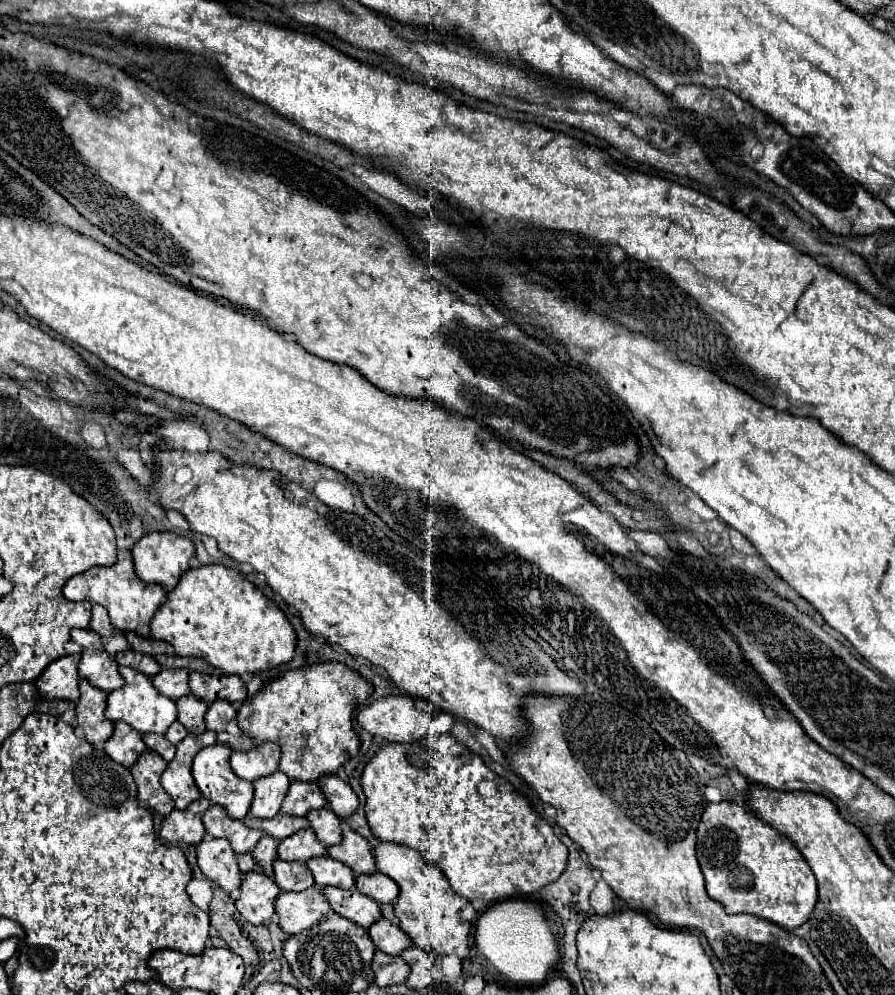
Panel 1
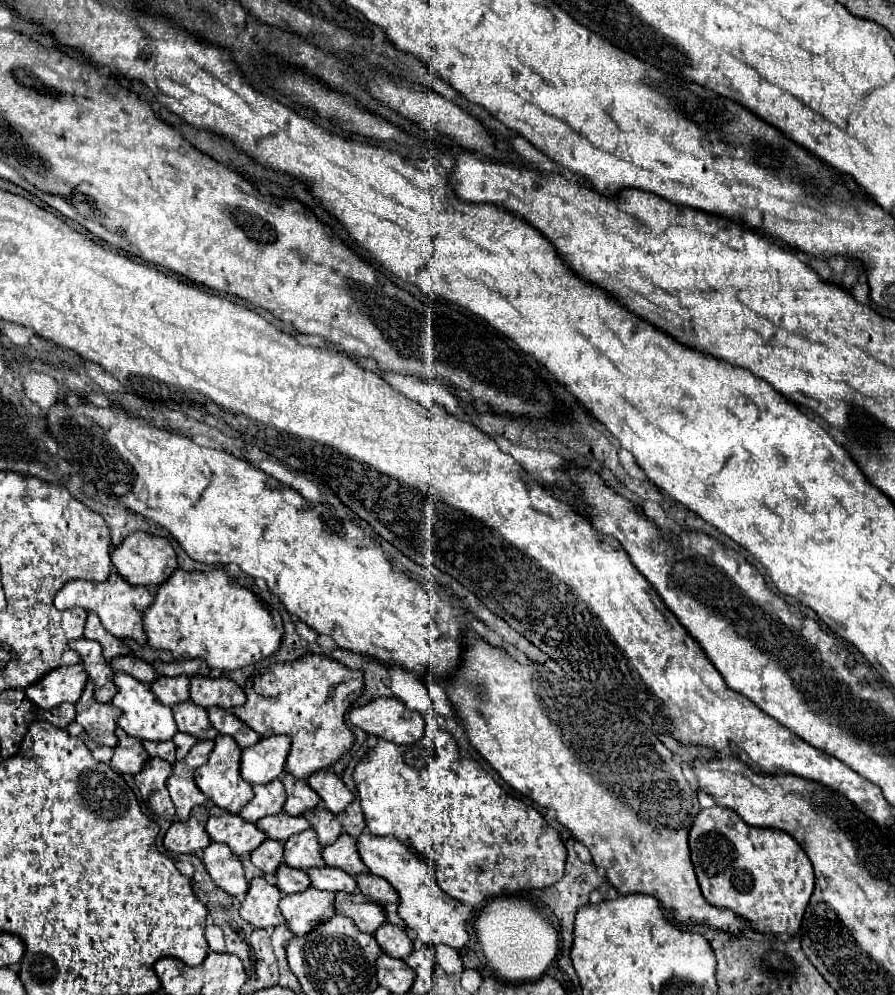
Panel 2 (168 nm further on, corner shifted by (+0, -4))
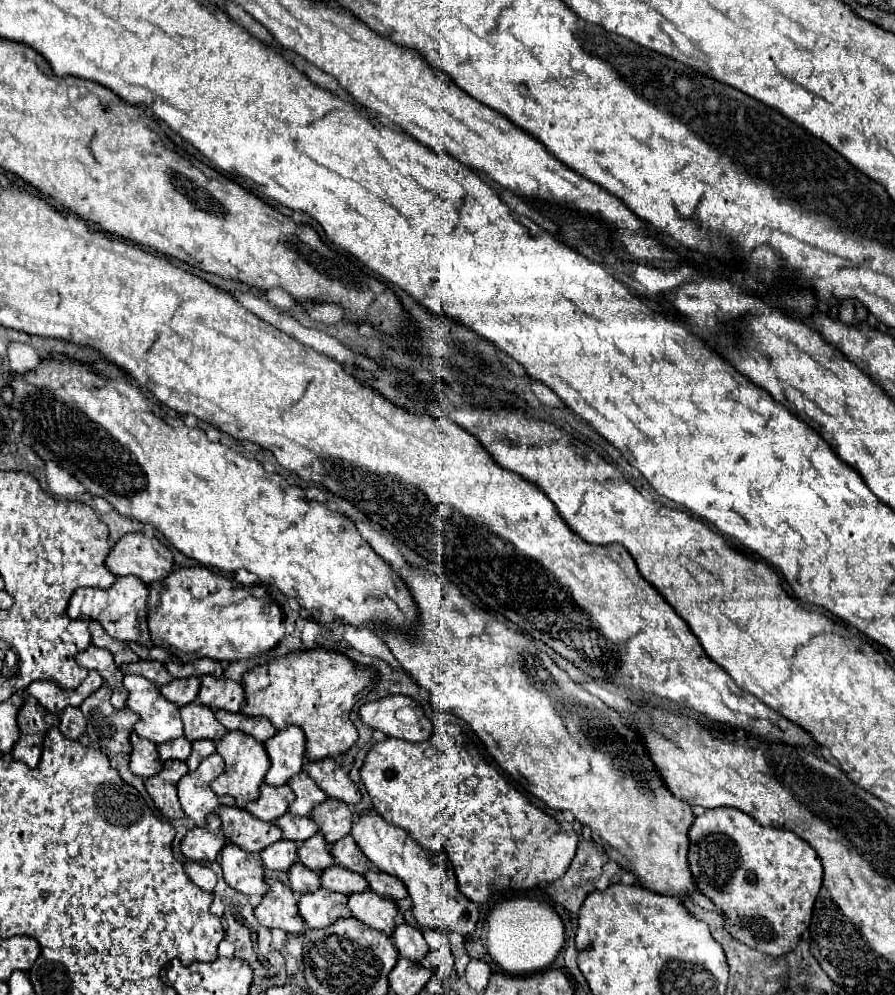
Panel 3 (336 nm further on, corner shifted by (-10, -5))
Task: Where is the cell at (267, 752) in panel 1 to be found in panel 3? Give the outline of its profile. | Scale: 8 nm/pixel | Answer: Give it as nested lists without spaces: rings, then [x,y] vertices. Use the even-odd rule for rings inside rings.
[[[287,727],[277,731],[275,737],[263,743],[269,755],[271,767],[265,775],[267,785],[285,785],[293,775],[303,769],[305,759],[305,735],[299,727]]]

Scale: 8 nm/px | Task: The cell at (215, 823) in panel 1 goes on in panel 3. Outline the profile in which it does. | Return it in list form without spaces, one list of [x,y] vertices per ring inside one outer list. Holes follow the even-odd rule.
[[[219,805],[219,817],[223,821],[221,827],[225,837],[247,853],[259,853],[271,843],[283,839],[281,829],[277,825],[263,823],[245,809]]]

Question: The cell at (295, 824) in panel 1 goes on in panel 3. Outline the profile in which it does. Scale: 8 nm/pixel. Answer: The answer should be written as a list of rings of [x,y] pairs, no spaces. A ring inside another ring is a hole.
[[[285,813],[275,821],[275,825],[283,831],[283,837],[295,843],[303,843],[305,839],[313,837],[317,833],[317,825],[311,817],[297,817],[291,813]]]

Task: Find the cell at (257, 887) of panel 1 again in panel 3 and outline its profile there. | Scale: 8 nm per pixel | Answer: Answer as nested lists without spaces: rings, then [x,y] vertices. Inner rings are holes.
[[[267,879],[269,891],[255,907],[255,917],[261,925],[273,929],[279,927],[287,933],[301,933],[305,923],[297,911],[297,895],[277,879]]]

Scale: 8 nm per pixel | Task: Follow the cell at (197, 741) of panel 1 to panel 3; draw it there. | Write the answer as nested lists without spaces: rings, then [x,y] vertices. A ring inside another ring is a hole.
[[[213,753],[207,759],[203,759],[195,771],[189,771],[177,783],[181,807],[185,815],[195,821],[197,827],[205,825],[207,813],[213,813],[221,805],[219,797],[213,793],[209,785],[217,775],[223,773],[223,767],[223,757],[219,757],[219,753]]]

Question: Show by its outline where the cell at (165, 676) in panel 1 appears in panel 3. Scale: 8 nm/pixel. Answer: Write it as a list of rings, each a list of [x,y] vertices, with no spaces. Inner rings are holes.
[[[197,677],[173,679],[169,685],[161,687],[161,695],[179,707],[193,703],[197,699],[197,693],[199,693],[199,679]]]

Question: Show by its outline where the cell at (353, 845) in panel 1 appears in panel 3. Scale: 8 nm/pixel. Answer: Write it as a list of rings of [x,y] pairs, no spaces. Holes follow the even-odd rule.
[[[351,835],[339,839],[333,847],[331,847],[331,855],[335,859],[337,865],[353,871],[353,873],[359,873],[359,875],[365,875],[367,871],[373,871],[377,869],[365,855],[363,851],[357,847],[355,839]]]

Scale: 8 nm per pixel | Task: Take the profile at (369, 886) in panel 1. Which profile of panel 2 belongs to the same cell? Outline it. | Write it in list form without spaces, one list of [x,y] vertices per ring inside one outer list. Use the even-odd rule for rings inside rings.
[[[359,874],[355,880],[357,880],[357,886],[359,886],[359,892],[365,894],[369,900],[375,900],[377,904],[385,906],[385,904],[399,900],[395,888],[387,880],[379,878],[375,874]]]

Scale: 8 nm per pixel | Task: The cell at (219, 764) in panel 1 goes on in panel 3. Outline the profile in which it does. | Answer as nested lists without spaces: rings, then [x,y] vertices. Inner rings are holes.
[[[229,731],[223,735],[223,739],[217,741],[217,753],[225,761],[225,771],[211,783],[211,789],[217,795],[231,795],[237,801],[237,807],[245,807],[247,803],[255,801],[259,797],[259,787],[263,785],[263,777],[267,773],[267,753],[259,741],[253,737],[247,737],[239,731]]]

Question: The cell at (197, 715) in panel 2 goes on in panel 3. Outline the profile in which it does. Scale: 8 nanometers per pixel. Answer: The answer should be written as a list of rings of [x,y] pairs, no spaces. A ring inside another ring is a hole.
[[[199,703],[183,705],[181,719],[185,725],[185,737],[189,741],[199,741],[199,739],[219,741],[227,733],[227,729],[215,719],[213,709]]]

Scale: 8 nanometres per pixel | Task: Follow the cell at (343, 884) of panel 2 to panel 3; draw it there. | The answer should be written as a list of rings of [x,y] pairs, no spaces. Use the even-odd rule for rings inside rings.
[[[331,865],[321,873],[321,887],[329,889],[329,891],[353,895],[353,893],[363,893],[369,885],[363,875],[351,873],[339,865]]]

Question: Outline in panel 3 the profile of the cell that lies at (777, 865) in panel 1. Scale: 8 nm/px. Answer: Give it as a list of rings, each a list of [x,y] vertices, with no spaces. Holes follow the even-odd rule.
[[[719,807],[709,809],[691,825],[689,865],[699,891],[725,911],[725,927],[729,933],[749,947],[767,955],[783,955],[791,951],[801,933],[809,927],[813,903],[821,889],[823,867],[815,849],[799,835],[783,829],[763,827],[753,817],[739,809]]]

